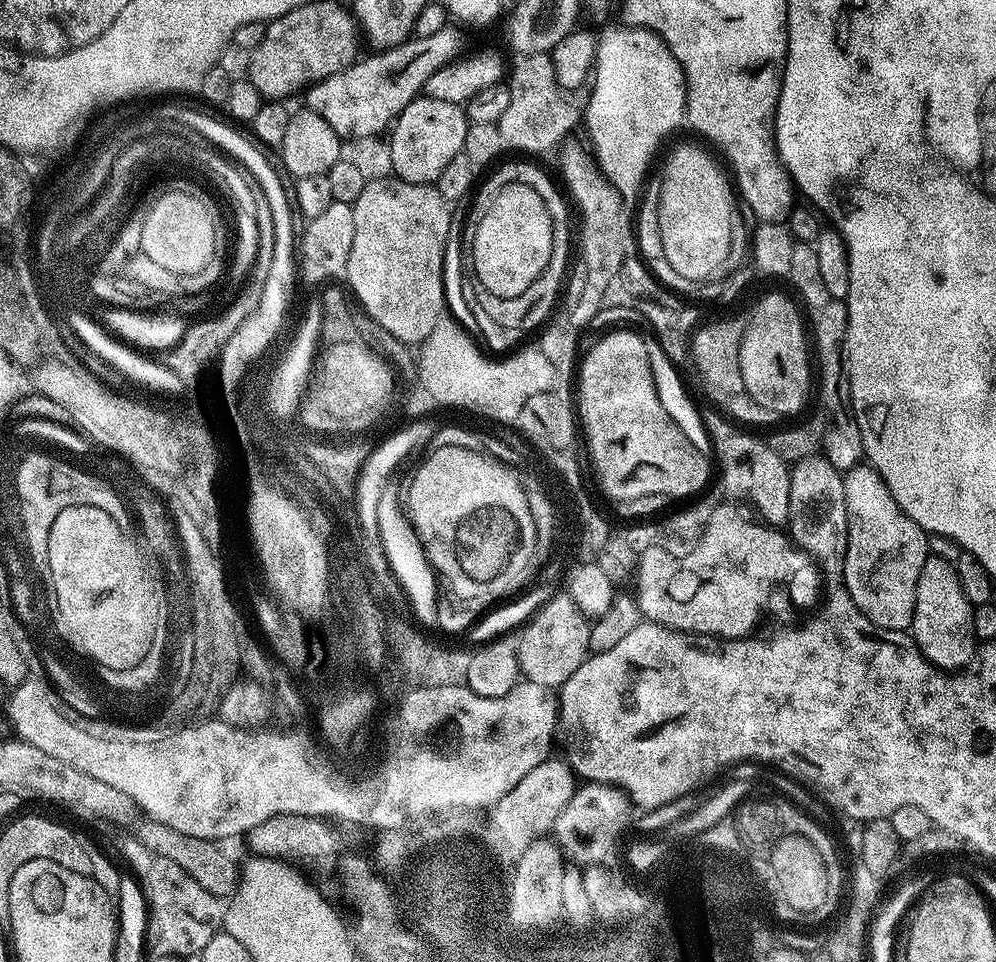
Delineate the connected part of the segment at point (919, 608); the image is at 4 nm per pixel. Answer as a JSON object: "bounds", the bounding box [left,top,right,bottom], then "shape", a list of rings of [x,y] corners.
{"bounds":[910,556,978,674],"shape":[[[929,556],[926,566],[922,566],[922,574],[918,574],[918,594],[910,635],[920,647],[920,653],[936,669],[956,674],[967,669],[976,659],[978,641],[972,621],[973,607],[962,590],[962,582],[958,582],[955,564]]]}

